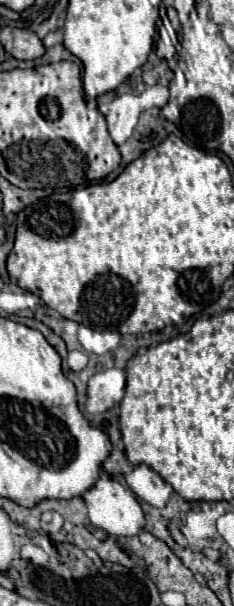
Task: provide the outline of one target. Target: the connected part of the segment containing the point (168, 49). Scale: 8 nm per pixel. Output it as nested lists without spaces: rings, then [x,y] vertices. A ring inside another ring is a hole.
[[[161,21],[157,23],[159,39],[155,44],[155,52],[161,59],[170,60],[176,53],[175,46],[173,45],[168,32]]]

